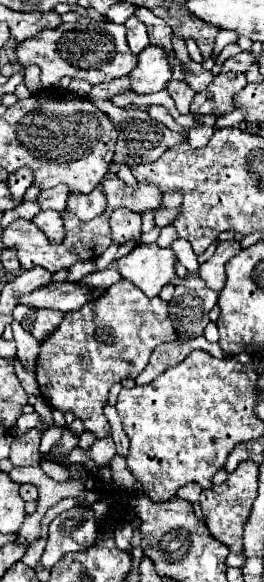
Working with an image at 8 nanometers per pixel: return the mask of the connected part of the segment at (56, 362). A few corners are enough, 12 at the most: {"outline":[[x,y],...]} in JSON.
{"outline":[[122,279],[66,313],[40,393],[108,437],[110,385],[176,339],[168,305]]}

